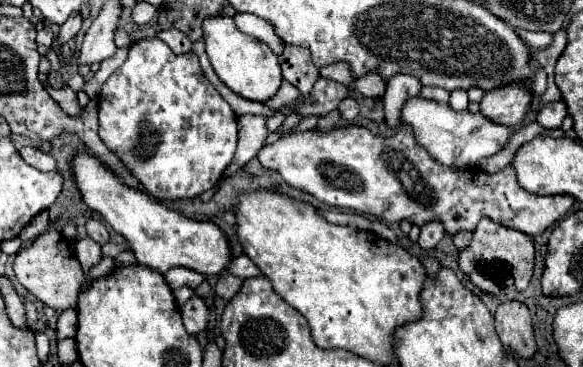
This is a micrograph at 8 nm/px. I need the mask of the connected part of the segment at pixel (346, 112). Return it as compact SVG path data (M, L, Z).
M345 98L339 104L339 110L343 114L343 120L353 120L359 114L359 102L355 98Z

